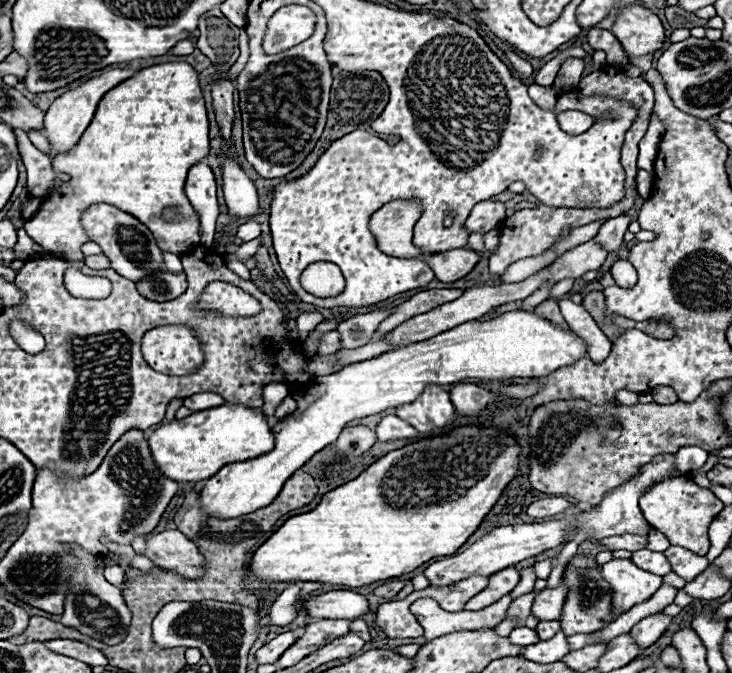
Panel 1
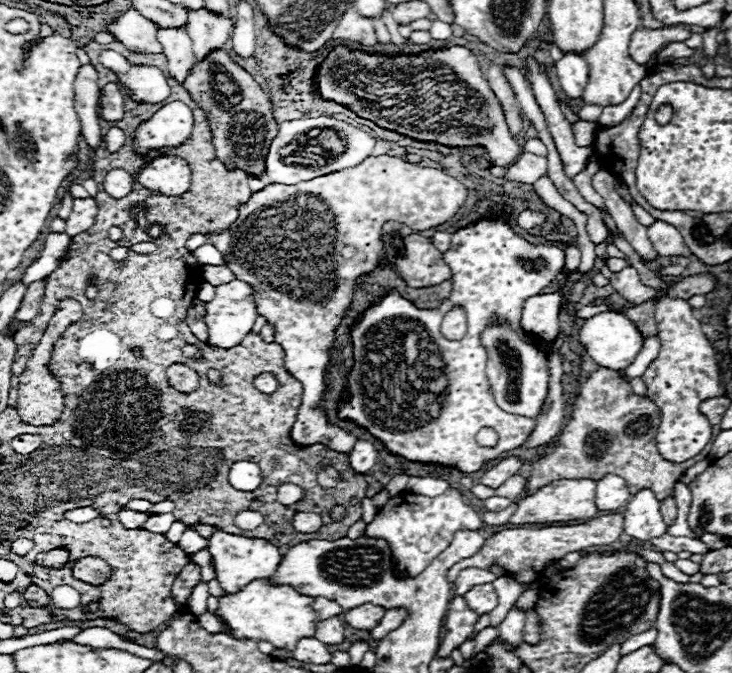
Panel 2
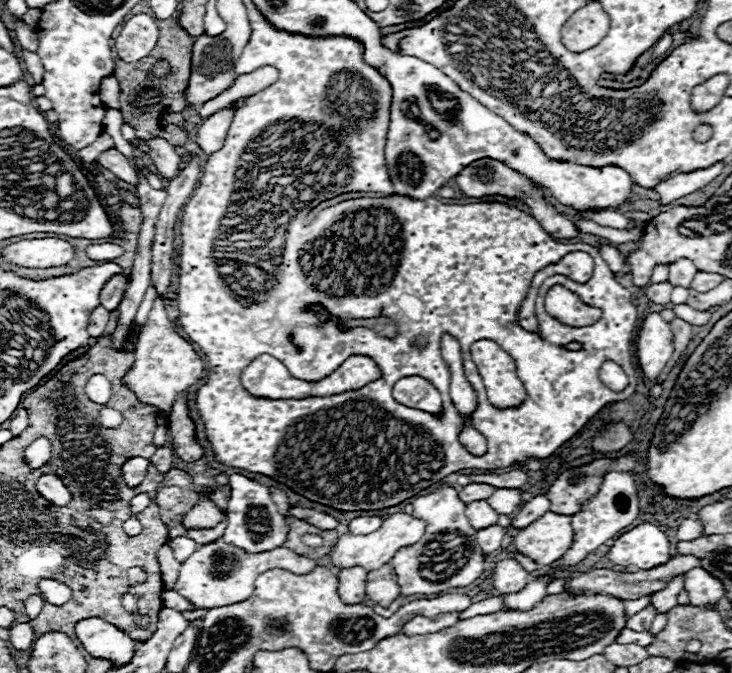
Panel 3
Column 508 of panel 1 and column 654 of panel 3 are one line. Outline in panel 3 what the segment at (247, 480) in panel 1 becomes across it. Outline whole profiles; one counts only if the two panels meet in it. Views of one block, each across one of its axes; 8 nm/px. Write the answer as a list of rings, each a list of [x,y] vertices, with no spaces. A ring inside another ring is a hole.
[[[656,312],[646,314],[636,342],[636,356],[648,380],[654,380],[664,370],[668,358],[674,352],[672,340],[674,334],[670,330],[670,324]]]

